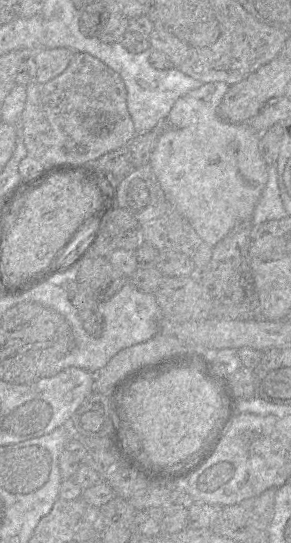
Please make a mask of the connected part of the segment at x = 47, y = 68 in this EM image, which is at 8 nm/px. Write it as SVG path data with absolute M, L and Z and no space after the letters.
M42 48L35 51L34 59L38 68L36 82L46 83L62 74L74 54L68 48Z

